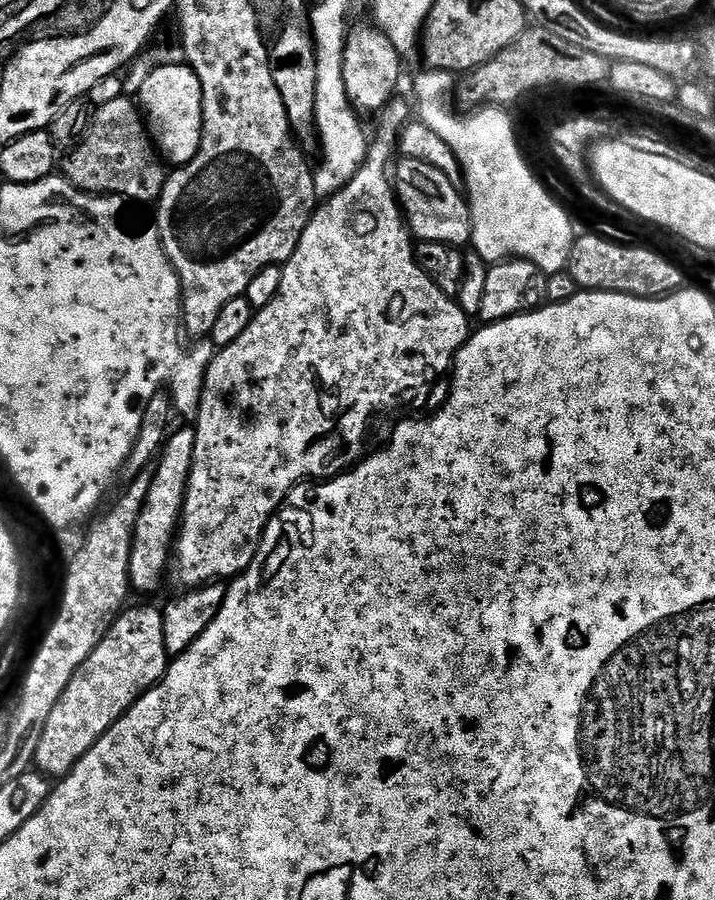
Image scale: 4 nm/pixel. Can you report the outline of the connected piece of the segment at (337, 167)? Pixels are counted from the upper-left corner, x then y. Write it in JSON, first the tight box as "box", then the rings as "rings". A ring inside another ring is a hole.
{"box":[312,2,369,200],"rings":[[[318,2],[312,8],[316,30],[312,33],[312,40],[317,49],[316,65],[318,78],[315,80],[315,118],[317,135],[324,132],[324,128],[332,128],[336,132],[336,156],[328,152],[328,140],[318,140],[320,145],[320,160],[322,164],[315,169],[315,192],[319,199],[325,200],[348,184],[350,178],[357,173],[367,155],[369,141],[362,136],[354,136],[354,114],[347,99],[343,82],[342,65],[345,55],[350,16],[324,16],[324,5]]]}

